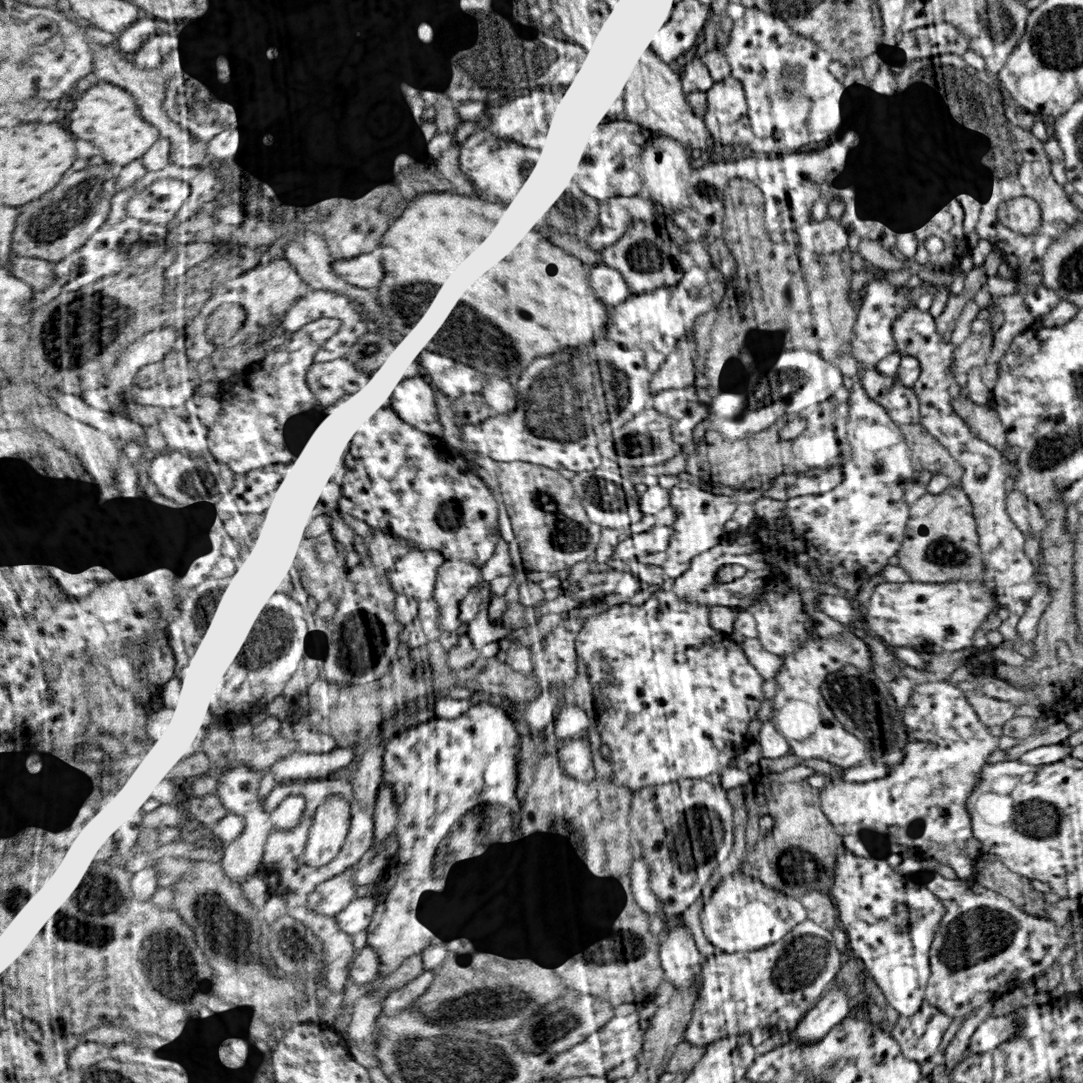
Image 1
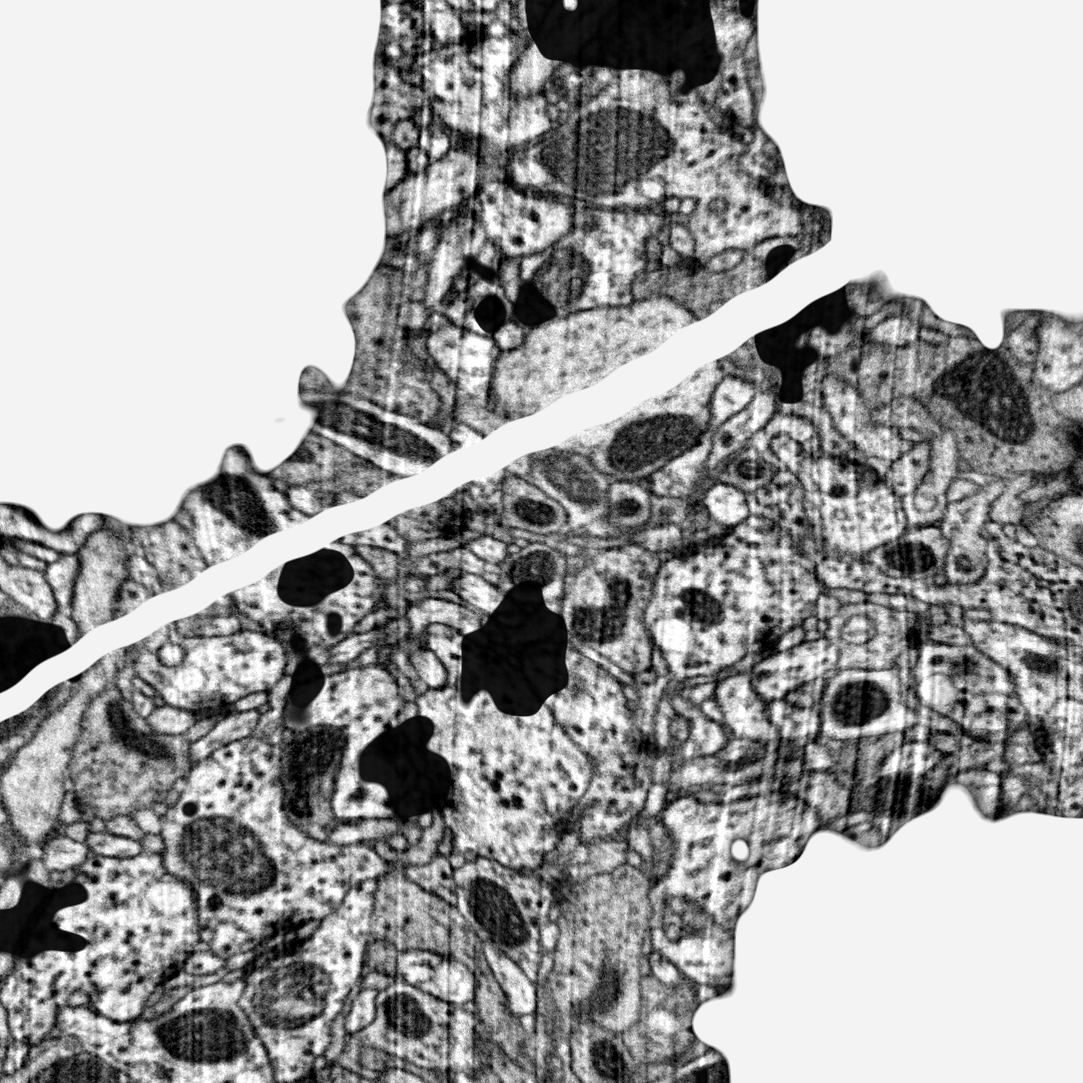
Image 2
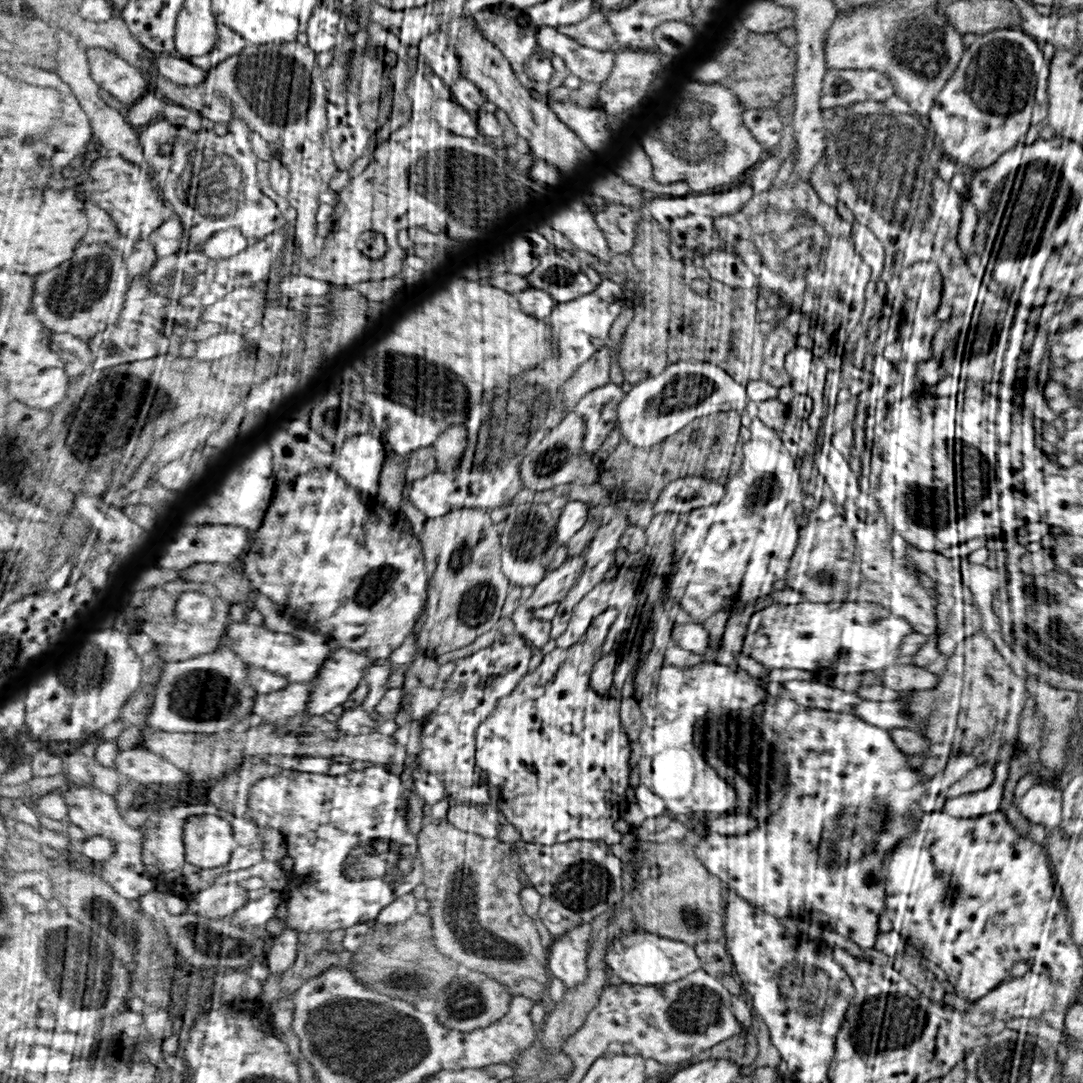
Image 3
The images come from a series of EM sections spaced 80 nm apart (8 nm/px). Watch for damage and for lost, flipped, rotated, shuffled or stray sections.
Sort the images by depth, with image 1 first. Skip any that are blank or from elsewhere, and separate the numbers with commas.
1, 3, 2

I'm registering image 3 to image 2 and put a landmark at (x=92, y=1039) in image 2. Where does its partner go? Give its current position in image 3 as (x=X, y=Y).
(x=996, y=1017)

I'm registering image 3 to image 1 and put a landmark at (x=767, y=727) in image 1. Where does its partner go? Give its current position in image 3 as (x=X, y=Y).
(x=646, y=786)

